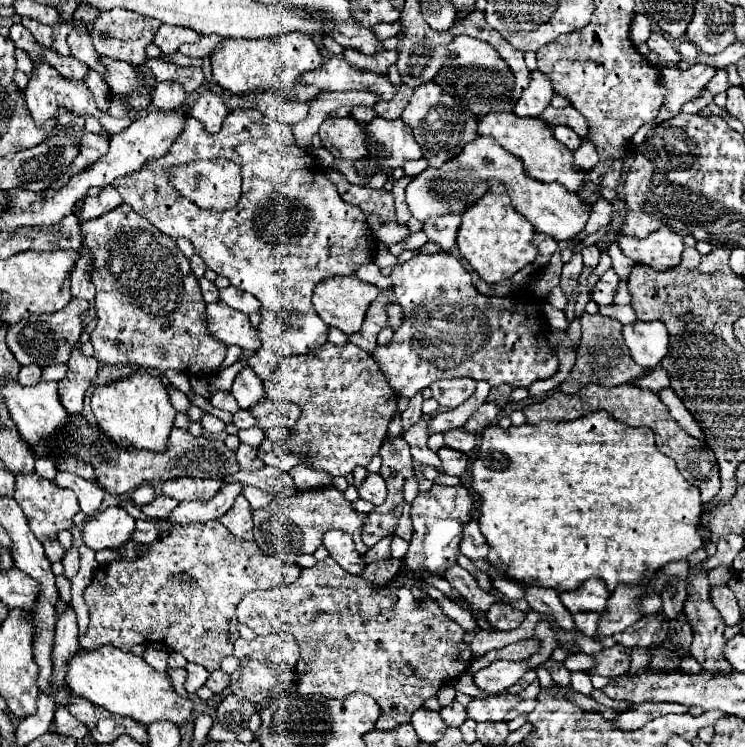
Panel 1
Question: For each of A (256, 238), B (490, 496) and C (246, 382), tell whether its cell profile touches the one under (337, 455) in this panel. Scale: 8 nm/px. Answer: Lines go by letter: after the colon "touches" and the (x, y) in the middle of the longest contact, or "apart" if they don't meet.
A: touches (292, 354)
B: apart
C: touches (264, 389)

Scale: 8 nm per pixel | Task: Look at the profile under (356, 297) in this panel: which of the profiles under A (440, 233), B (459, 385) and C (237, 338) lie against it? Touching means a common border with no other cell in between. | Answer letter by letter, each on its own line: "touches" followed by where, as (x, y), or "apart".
A: apart
B: apart
C: apart

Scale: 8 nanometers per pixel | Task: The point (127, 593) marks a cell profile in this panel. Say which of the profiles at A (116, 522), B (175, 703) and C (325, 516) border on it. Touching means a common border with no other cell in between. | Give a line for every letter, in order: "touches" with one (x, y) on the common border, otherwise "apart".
A: touches (123, 543)
B: touches (109, 644)
C: touches (271, 555)

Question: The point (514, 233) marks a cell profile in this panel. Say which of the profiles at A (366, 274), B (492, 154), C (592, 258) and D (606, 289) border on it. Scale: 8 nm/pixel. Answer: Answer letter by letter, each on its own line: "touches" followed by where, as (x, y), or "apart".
A: apart
B: touches (509, 200)
C: apart
D: apart

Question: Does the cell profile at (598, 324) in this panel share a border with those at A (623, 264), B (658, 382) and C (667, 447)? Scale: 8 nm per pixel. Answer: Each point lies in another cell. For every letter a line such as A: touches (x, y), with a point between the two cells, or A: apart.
A: apart
B: touches (642, 376)
C: touches (594, 383)

